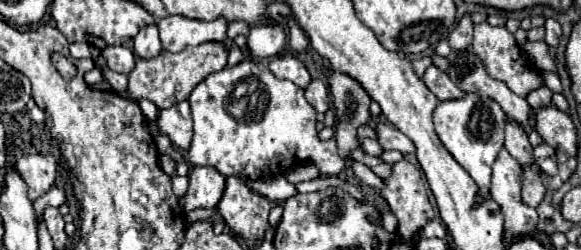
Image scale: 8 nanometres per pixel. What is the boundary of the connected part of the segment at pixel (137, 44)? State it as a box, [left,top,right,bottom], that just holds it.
[133,24,163,58]

